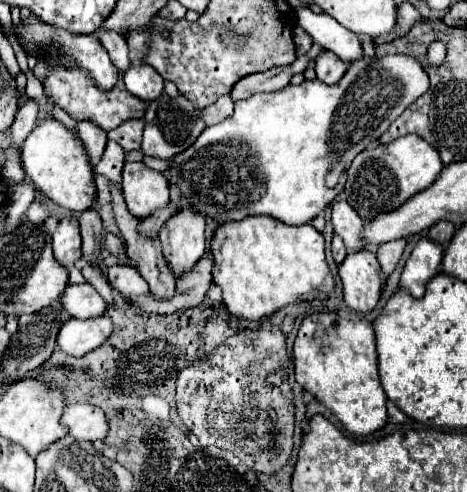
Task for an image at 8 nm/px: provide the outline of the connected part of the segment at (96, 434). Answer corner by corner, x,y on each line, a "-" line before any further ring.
91,403
67,405
61,417
61,423
69,429
73,437
85,439
85,441
105,439
109,433
109,425
107,425
107,417
103,409

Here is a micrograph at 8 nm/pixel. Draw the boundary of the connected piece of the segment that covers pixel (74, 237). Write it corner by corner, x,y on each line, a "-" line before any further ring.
63,217
53,233
53,253
63,267
71,267
81,259
81,233
79,217

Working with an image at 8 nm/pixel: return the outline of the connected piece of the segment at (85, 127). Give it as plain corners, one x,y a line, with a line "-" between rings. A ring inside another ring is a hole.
81,121
81,123
77,123
77,133
89,151
91,163
97,165
97,161
101,159
101,153
105,151
105,145
107,145
107,131
91,121

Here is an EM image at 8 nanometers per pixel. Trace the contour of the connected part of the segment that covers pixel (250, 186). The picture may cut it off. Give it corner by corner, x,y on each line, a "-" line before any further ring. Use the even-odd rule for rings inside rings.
387,55
385,61
375,59
367,69
361,69
359,59
349,65
347,73
335,85
305,79
301,85
287,85
275,93
259,93
251,99
237,101
235,113
229,119
207,127
185,153
171,159
169,181
179,185
181,195
195,211
213,217
217,223
237,221
249,215
271,215
287,225
311,223
343,191
347,167
355,155
377,141
429,89
427,73
423,69
405,69
405,59
405,55

